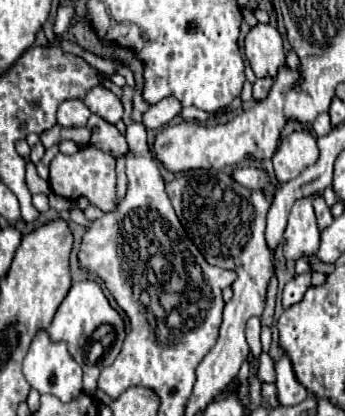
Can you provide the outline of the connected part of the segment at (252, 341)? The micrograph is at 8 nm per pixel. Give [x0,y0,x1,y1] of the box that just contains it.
[245,317,261,367]

